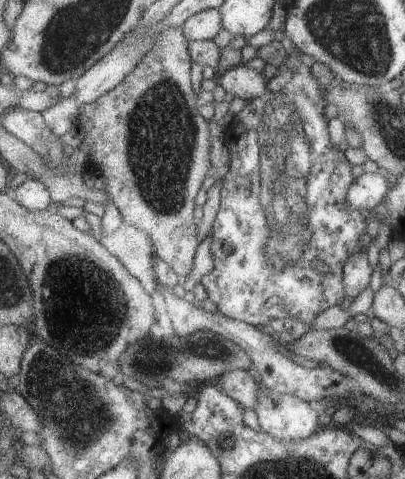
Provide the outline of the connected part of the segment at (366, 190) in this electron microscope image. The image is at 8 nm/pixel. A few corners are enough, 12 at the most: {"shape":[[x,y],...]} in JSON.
{"shape":[[379,173],[355,177],[346,201],[359,210],[383,201],[389,182]]}

